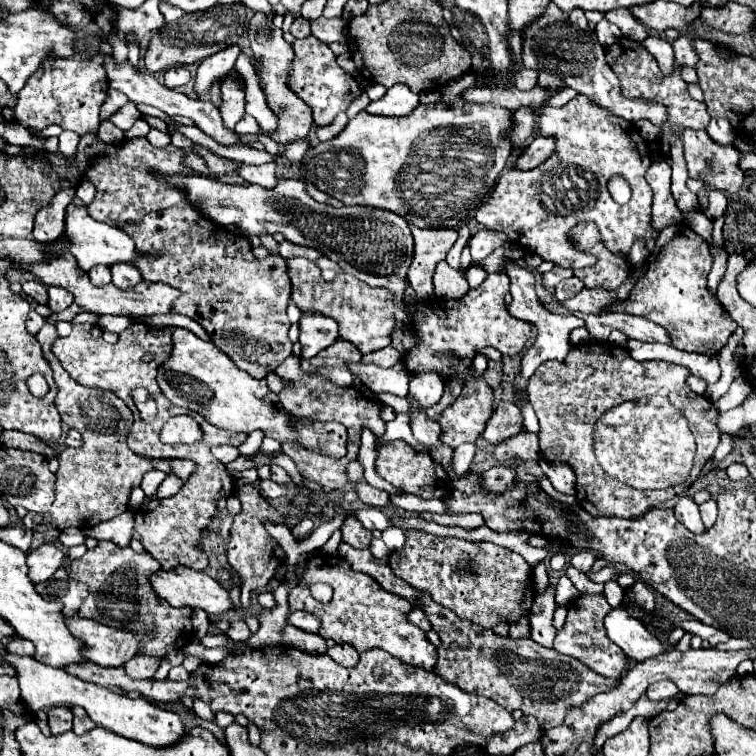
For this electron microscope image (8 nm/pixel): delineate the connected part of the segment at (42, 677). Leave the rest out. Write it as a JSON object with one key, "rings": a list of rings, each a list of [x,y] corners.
{"rings":[[[5,653],[5,661],[9,661],[19,671],[21,699],[29,705],[31,711],[49,709],[55,705],[79,705],[89,713],[89,717],[99,727],[105,727],[113,733],[119,733],[123,737],[129,737],[129,739],[135,739],[135,741],[141,741],[141,743],[153,745],[153,747],[173,745],[187,733],[187,727],[183,725],[183,721],[177,713],[165,711],[165,709],[149,703],[145,697],[129,699],[119,691],[111,691],[111,689],[99,687],[95,683],[81,681],[79,677],[73,677],[73,675],[65,673],[63,669],[43,665],[33,657]]]}

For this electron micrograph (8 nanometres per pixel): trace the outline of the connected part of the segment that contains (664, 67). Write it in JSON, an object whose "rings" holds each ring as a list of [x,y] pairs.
{"rings":[[[647,37],[643,41],[643,45],[647,47],[647,51],[651,55],[655,55],[657,63],[659,63],[659,69],[665,73],[665,75],[673,75],[673,63],[675,63],[675,55],[673,55],[673,47],[669,41],[661,39],[661,37]]]}

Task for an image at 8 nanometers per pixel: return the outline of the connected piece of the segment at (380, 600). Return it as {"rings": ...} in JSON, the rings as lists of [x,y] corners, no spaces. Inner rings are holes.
{"rings":[[[313,555],[307,559],[307,565],[301,575],[301,583],[291,589],[289,593],[289,609],[291,611],[307,611],[321,621],[319,635],[325,639],[333,639],[335,643],[349,643],[359,653],[379,647],[389,651],[393,657],[401,659],[403,663],[421,667],[431,671],[437,661],[435,647],[427,641],[425,631],[415,627],[407,621],[405,613],[411,611],[411,603],[405,597],[399,597],[391,591],[385,591],[373,577],[353,571],[351,565],[335,555]],[[311,583],[327,583],[333,587],[333,599],[329,603],[319,603],[313,595],[309,585]]]}

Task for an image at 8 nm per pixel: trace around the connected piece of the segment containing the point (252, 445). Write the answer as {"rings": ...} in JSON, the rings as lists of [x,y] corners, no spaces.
{"rings":[[[253,431],[247,435],[245,443],[239,447],[239,449],[259,449],[261,447],[261,441],[263,441],[263,431]]]}

